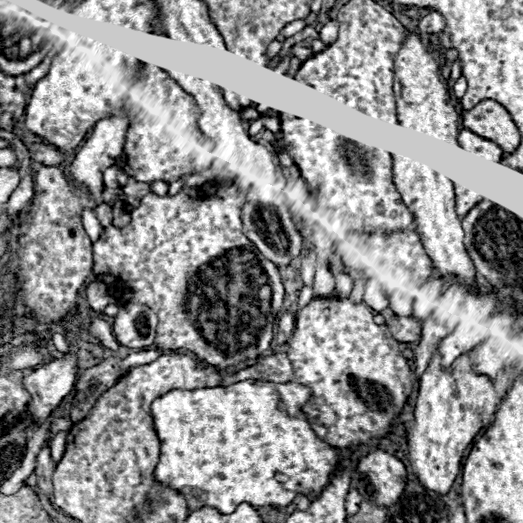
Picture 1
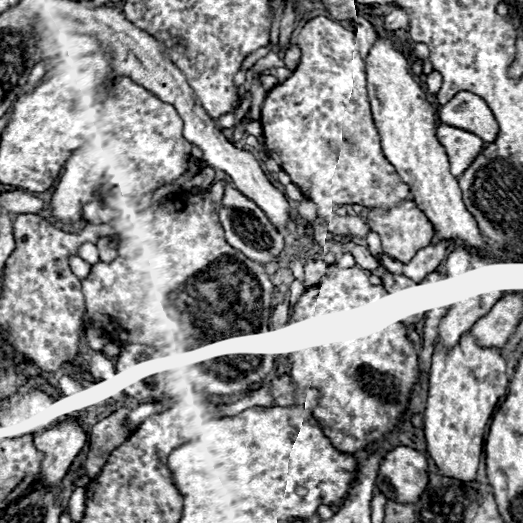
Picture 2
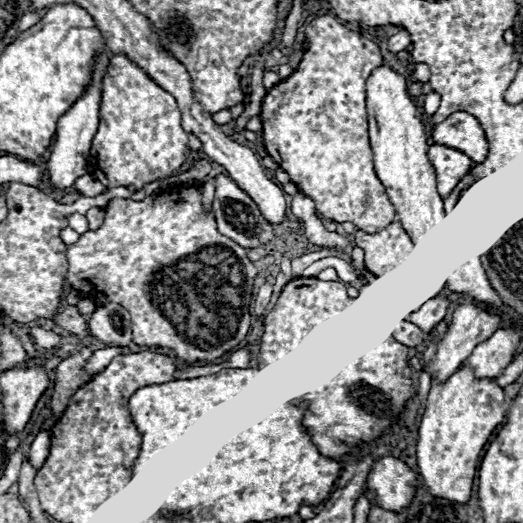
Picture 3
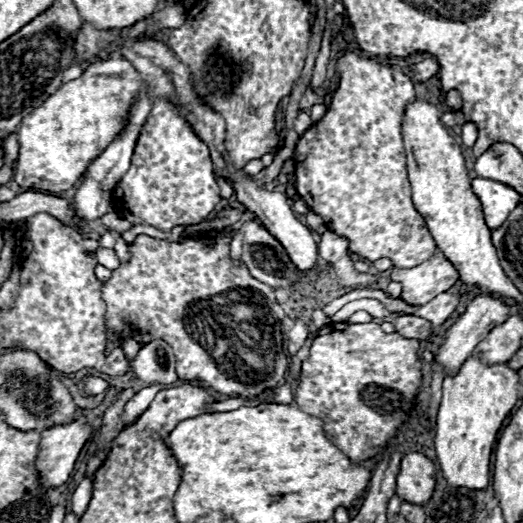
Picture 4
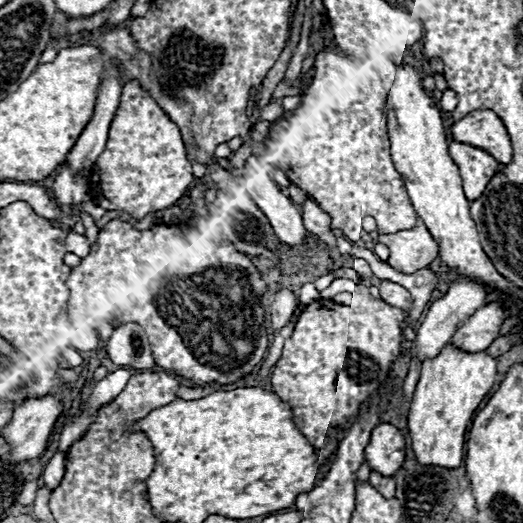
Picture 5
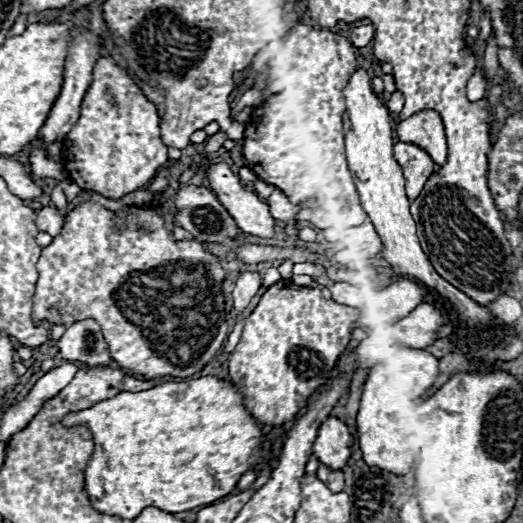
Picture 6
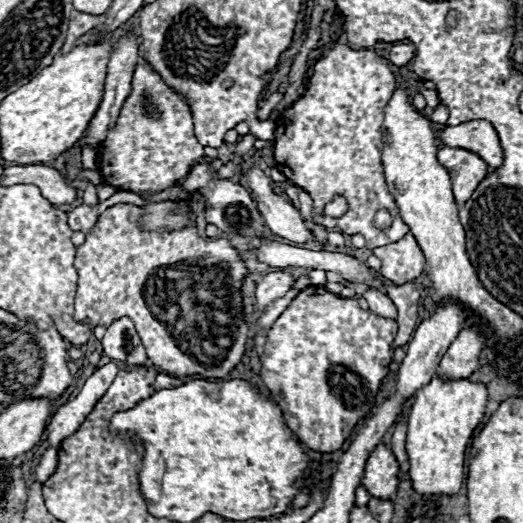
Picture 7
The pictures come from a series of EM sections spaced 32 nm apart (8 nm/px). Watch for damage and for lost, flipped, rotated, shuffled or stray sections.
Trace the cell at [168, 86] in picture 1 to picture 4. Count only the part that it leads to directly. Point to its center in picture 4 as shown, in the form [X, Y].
[170, 186]

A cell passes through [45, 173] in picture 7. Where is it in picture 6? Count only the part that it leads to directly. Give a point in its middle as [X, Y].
[20, 180]

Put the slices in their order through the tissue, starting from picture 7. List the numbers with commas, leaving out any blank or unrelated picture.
7, 6, 5, 4, 3, 2, 1

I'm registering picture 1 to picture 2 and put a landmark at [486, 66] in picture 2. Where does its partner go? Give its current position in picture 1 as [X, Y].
[512, 76]

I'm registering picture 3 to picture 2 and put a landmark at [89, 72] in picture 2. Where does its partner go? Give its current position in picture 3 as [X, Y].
[88, 47]

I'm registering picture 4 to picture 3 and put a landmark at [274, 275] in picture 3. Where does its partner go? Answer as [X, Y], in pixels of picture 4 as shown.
[304, 320]

